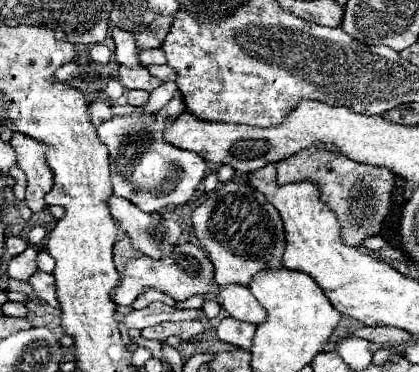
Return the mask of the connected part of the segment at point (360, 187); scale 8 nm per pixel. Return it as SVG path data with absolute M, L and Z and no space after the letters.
M311 146L277 164L277 184L311 182L319 188L319 198L333 210L341 226L341 242L361 246L361 240L379 234L383 218L391 208L391 190L395 184L393 174L381 166L369 166L349 160L343 154L329 154L329 146Z

